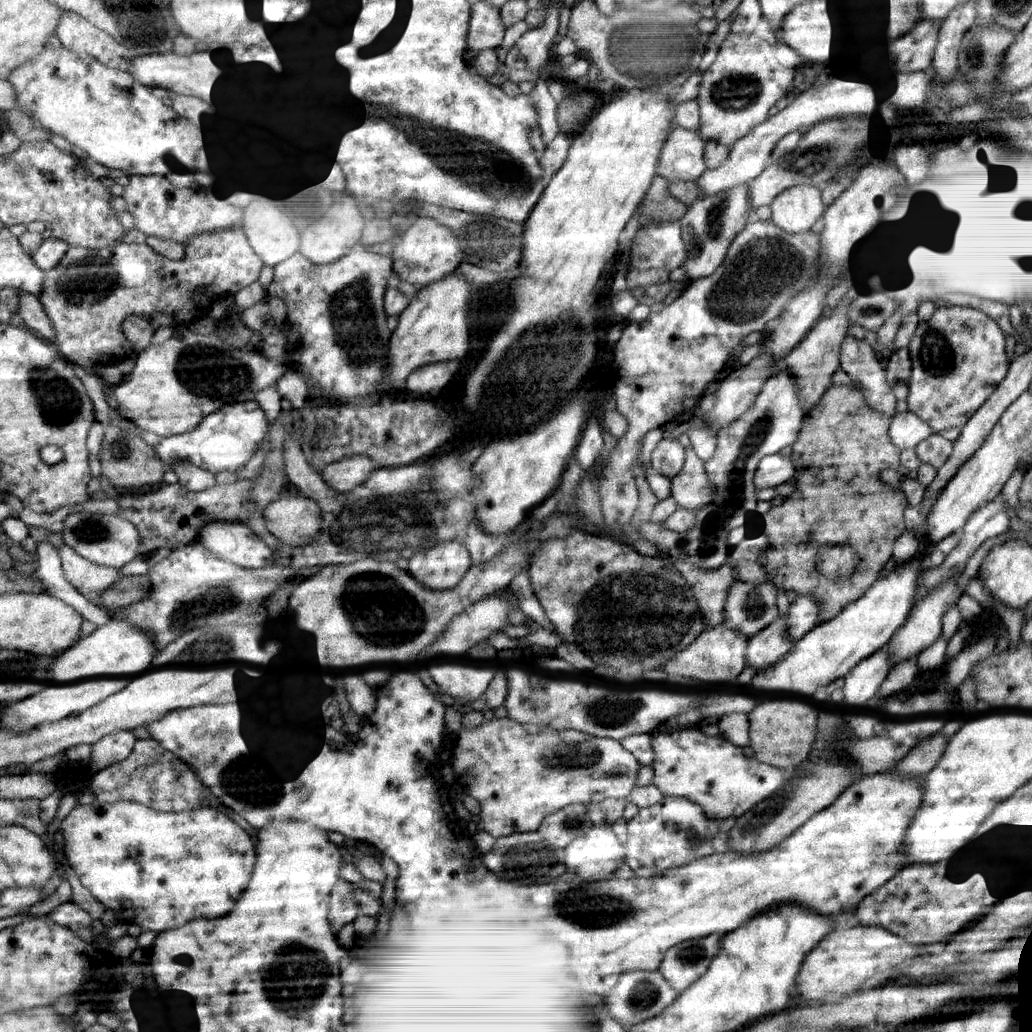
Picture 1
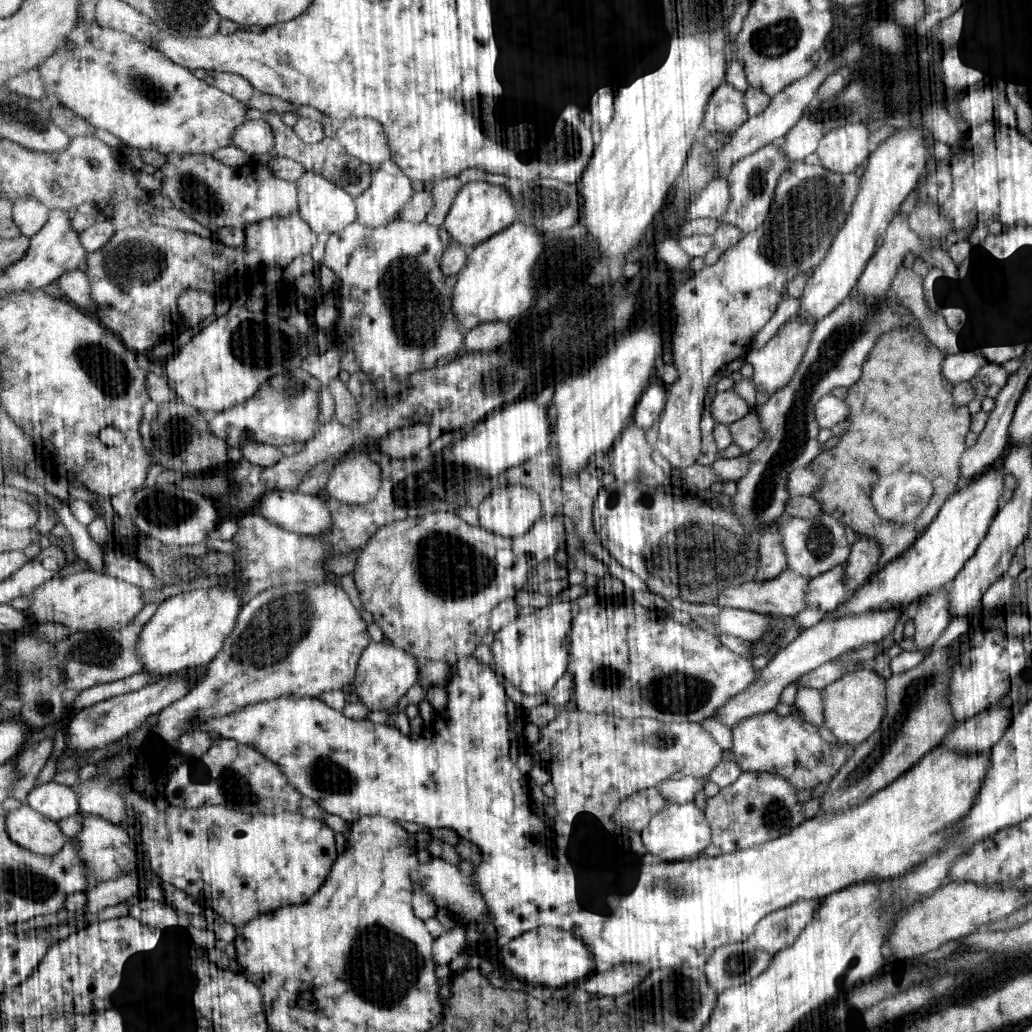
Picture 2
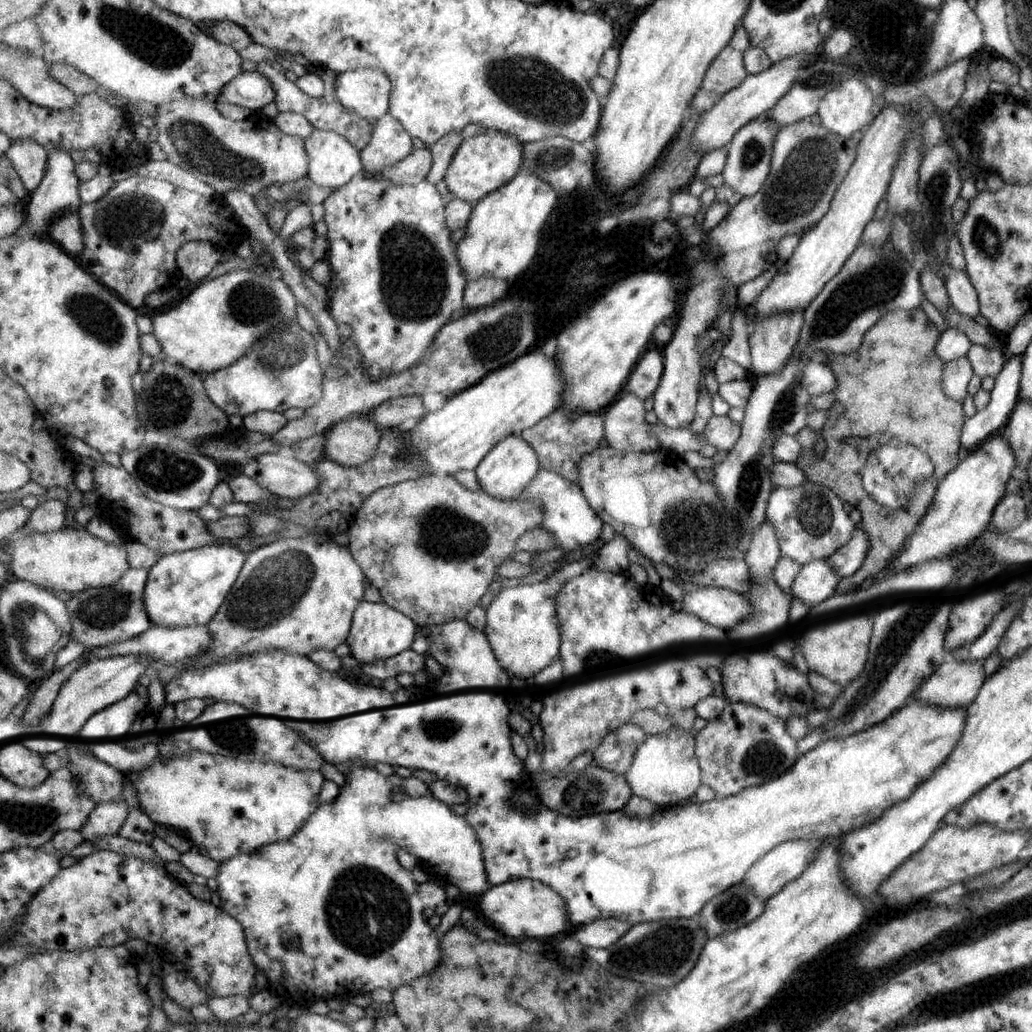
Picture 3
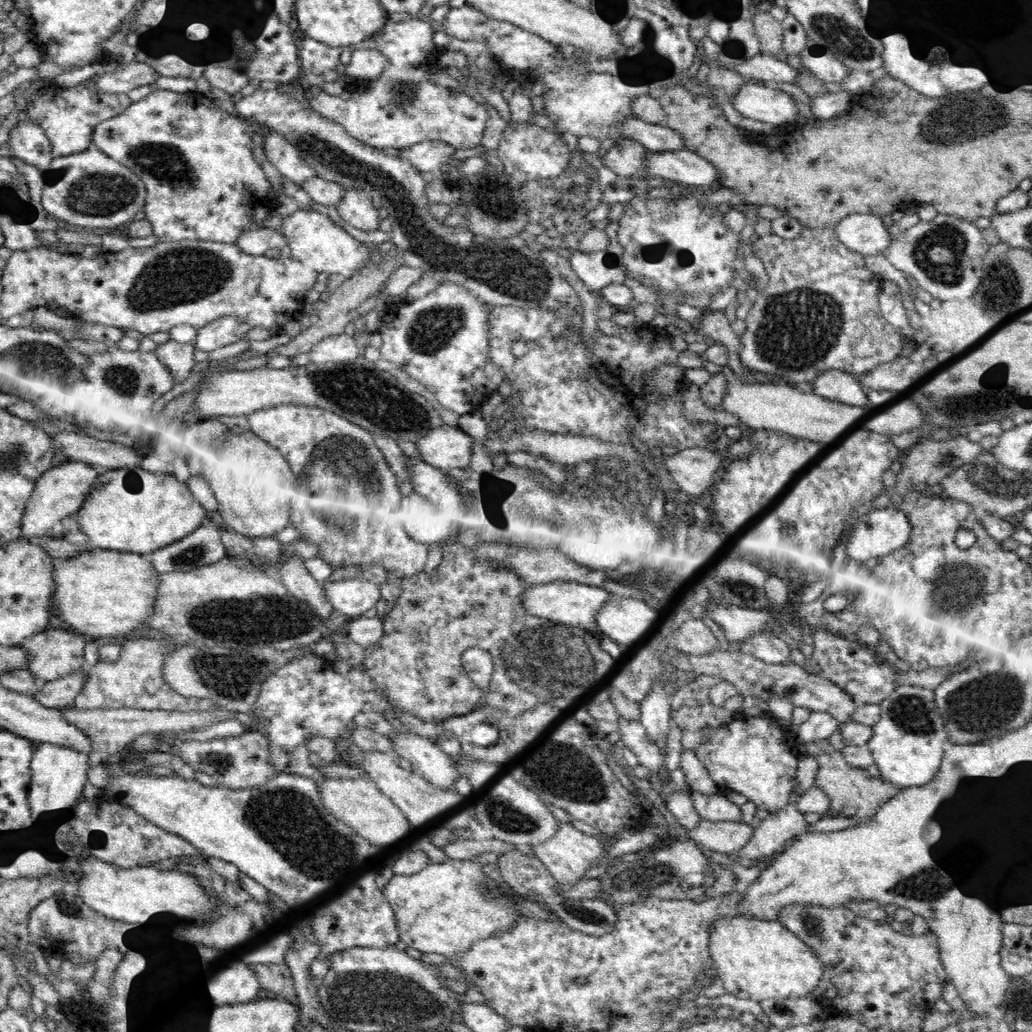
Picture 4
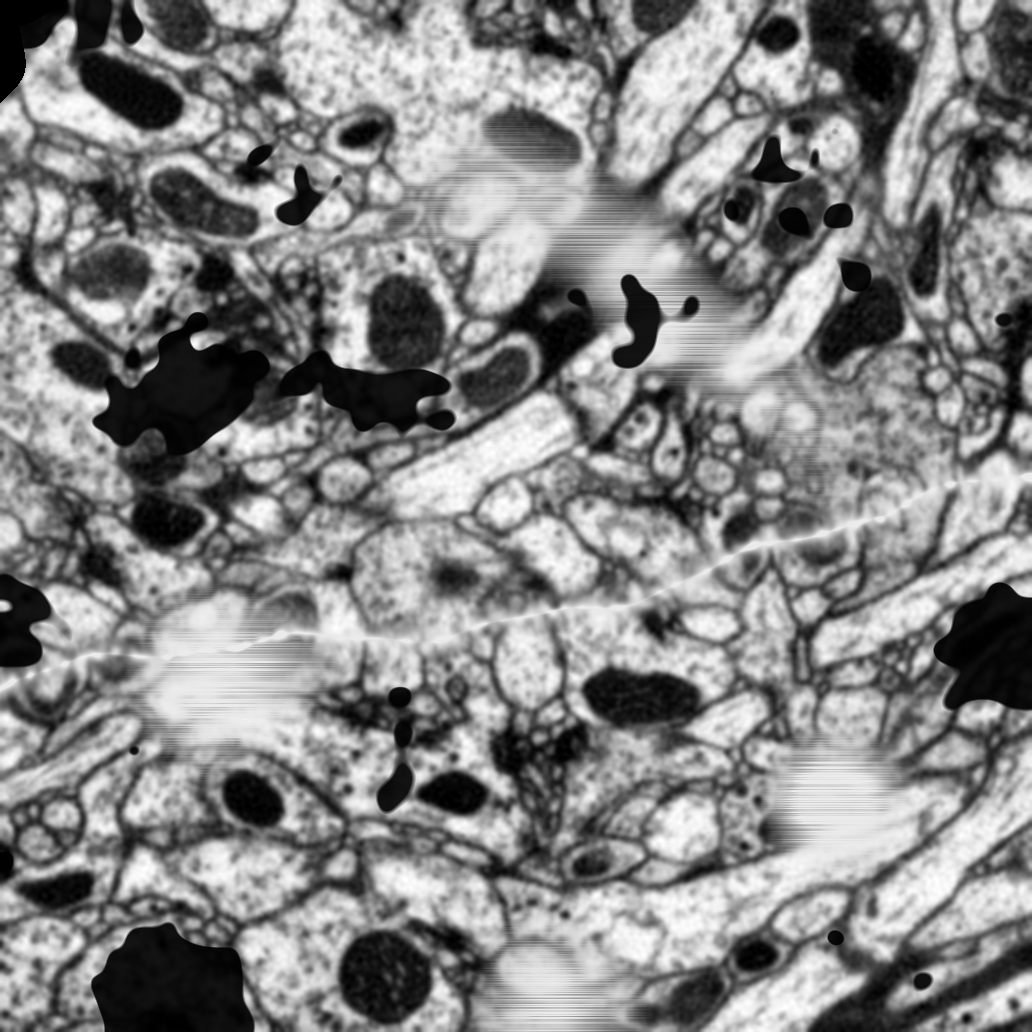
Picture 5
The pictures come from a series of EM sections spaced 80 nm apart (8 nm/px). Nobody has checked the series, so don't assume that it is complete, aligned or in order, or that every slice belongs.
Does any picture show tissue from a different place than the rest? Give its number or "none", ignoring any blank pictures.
4

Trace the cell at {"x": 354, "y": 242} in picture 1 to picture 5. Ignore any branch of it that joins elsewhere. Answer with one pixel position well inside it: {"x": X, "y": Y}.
{"x": 385, "y": 189}

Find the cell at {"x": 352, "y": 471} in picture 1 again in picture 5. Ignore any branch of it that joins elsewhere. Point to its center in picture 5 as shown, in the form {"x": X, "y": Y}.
{"x": 391, "y": 455}

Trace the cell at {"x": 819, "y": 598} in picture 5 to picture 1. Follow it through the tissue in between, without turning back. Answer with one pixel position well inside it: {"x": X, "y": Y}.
{"x": 761, "y": 650}

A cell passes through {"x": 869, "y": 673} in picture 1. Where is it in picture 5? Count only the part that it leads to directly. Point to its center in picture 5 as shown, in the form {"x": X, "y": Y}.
{"x": 924, "y": 656}

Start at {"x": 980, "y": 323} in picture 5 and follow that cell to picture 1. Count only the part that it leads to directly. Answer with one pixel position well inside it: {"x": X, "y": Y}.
{"x": 957, "y": 358}

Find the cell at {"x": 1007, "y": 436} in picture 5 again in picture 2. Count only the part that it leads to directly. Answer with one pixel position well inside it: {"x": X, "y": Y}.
{"x": 1011, "y": 526}

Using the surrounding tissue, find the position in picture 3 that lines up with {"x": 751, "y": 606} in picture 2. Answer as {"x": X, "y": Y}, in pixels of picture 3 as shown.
{"x": 749, "y": 585}

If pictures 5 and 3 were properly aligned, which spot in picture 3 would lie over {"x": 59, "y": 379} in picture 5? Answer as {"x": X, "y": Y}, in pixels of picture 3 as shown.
{"x": 65, "y": 330}

